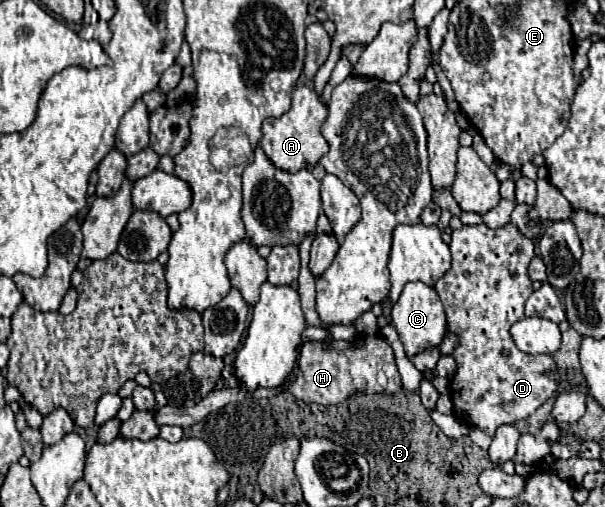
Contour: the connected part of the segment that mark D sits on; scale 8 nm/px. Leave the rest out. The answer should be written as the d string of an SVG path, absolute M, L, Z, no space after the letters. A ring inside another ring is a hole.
M465 225L459 231L451 233L451 269L435 283L435 291L439 293L449 331L459 335L459 343L453 351L457 361L457 373L451 379L451 399L455 407L455 415L471 425L485 431L489 437L495 435L499 425L517 423L527 419L541 407L553 393L557 391L557 381L549 377L549 371L555 371L555 361L551 355L527 355L517 349L511 339L511 325L525 317L523 305L531 295L531 279L527 275L527 267L535 257L535 245L529 237L525 237L515 225L505 225L501 229L489 229L487 225Z

